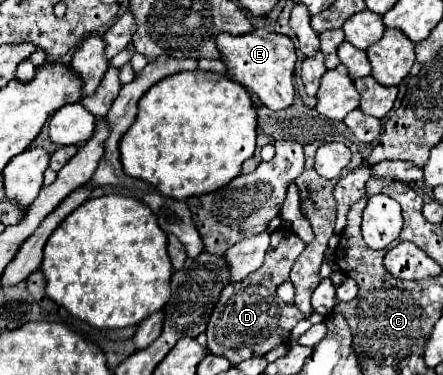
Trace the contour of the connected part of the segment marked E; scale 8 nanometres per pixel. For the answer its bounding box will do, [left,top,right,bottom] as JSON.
[217,29,295,111]

